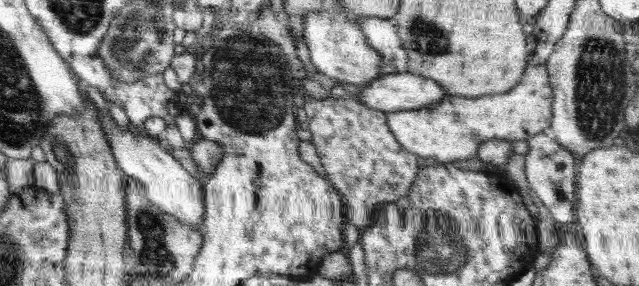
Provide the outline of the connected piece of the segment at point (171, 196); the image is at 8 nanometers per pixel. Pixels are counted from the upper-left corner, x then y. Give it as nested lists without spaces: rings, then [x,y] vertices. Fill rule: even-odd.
[[[97,108],[96,116],[101,121],[117,167],[125,178],[135,177],[143,187],[151,187],[151,203],[165,213],[173,215],[180,222],[203,230],[204,189],[203,181],[191,175],[177,159],[159,145],[159,140],[145,135],[135,136],[130,131],[121,131],[111,114]]]

